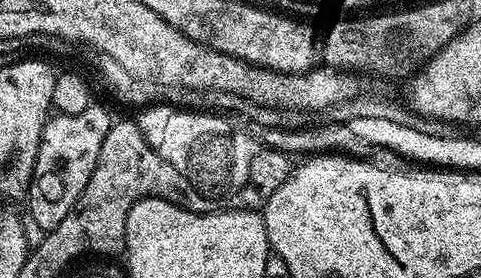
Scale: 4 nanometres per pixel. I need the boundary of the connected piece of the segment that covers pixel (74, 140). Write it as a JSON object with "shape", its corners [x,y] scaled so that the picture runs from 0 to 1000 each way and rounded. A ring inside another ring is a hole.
{"shape":[[[189,374],[162,410],[112,406],[94,442],[56,701],[56,770],[71,781],[96,835],[116,820],[148,763],[148,748],[156,748],[173,676],[181,676],[189,647],[189,619],[198,619],[206,532],[214,532],[214,504],[235,442],[237,428],[227,424],[225,403],[202,374]]]}

